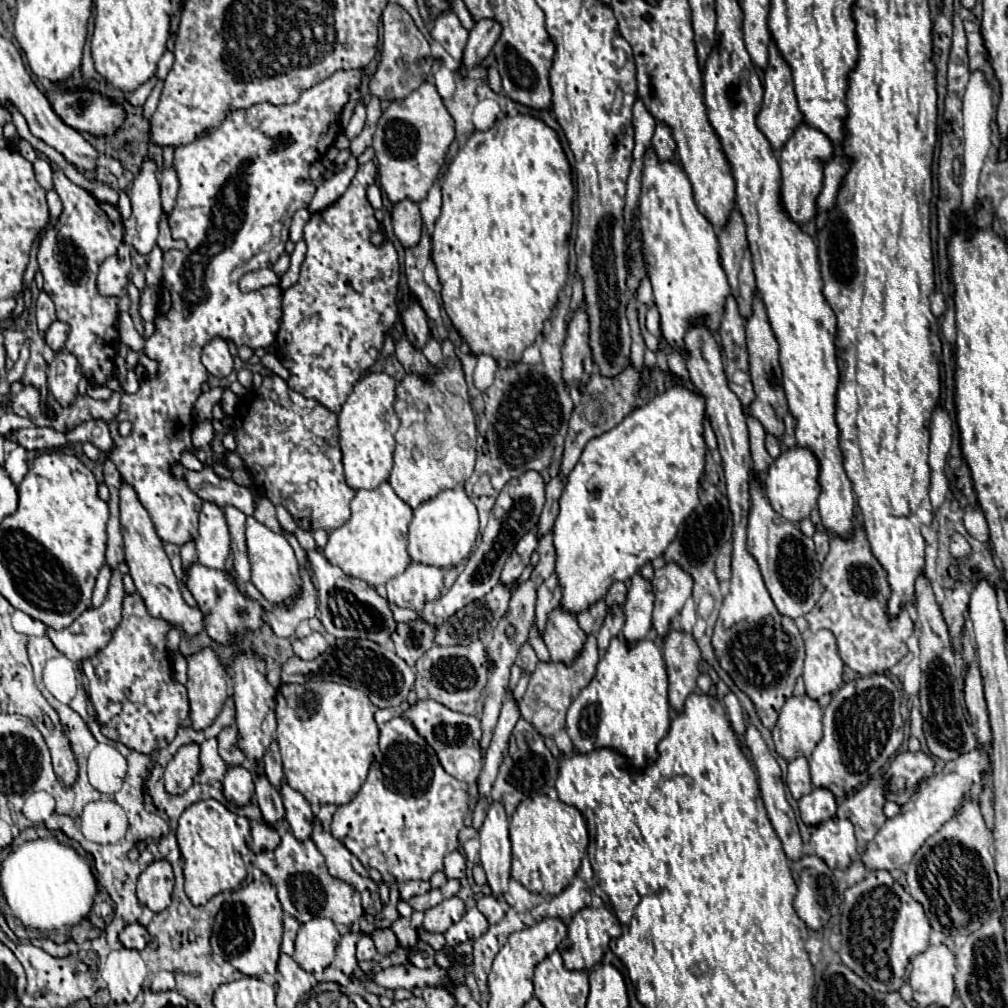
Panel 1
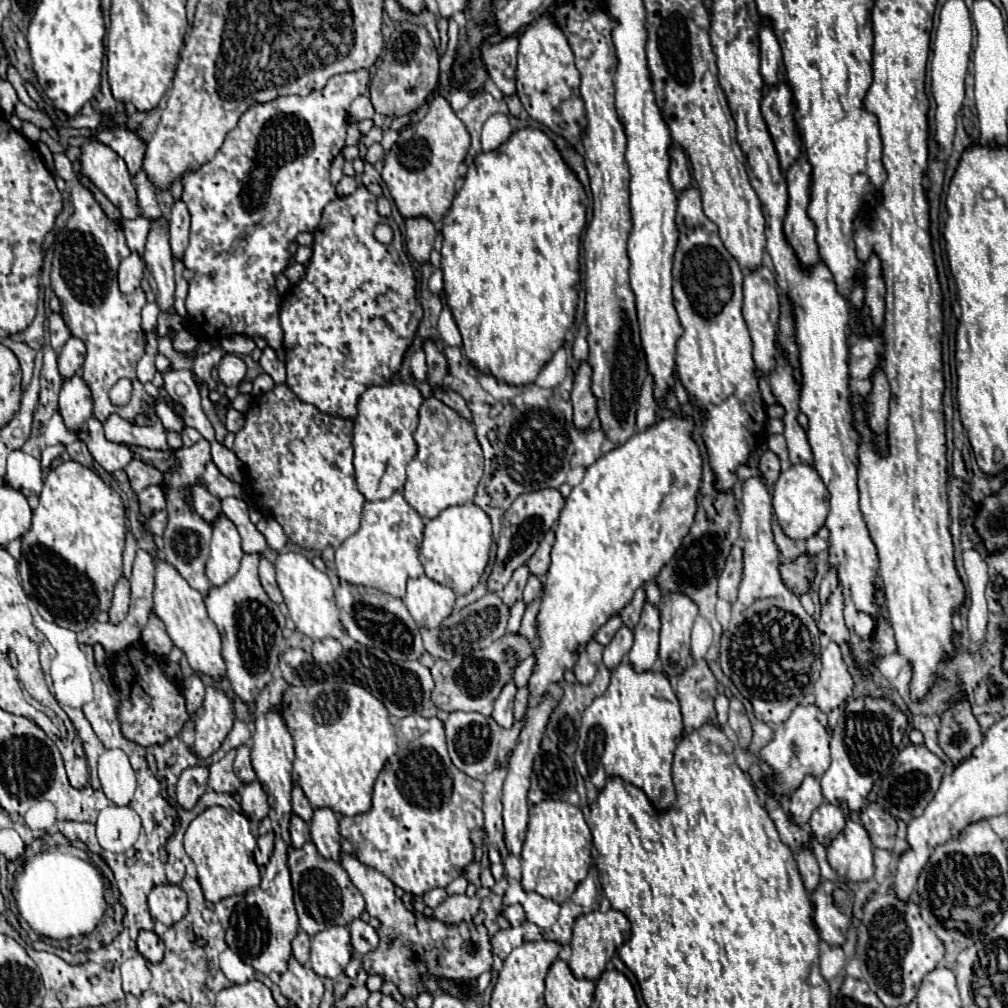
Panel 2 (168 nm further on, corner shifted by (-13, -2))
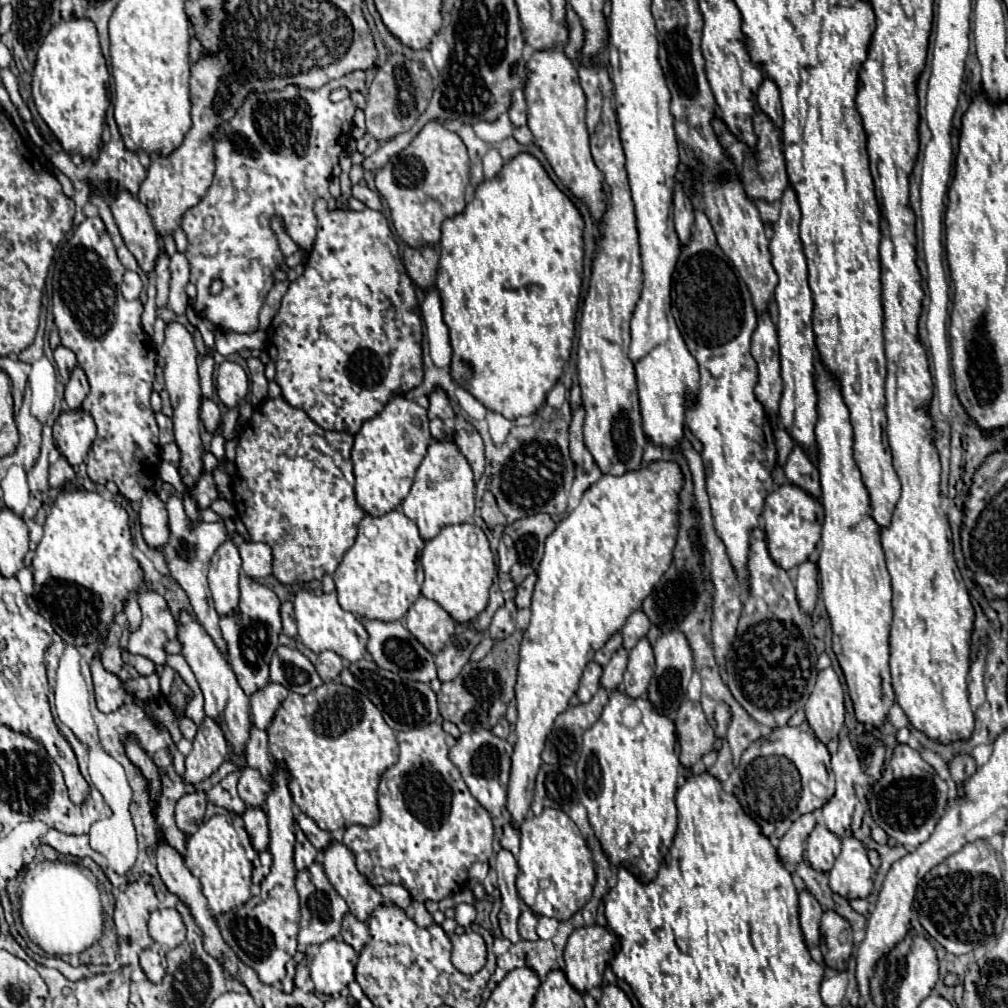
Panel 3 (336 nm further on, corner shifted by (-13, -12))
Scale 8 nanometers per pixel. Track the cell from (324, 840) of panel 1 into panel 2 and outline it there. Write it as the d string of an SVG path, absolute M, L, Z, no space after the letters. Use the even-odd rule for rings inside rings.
M340 853L340 865L348 873L350 881L360 889L366 901L366 911L382 921L378 929L380 935L378 949L362 957L364 971L368 971L370 975L380 973L384 979L392 981L404 997L416 997L422 993L420 977L424 973L434 973L446 979L470 983L478 979L484 971L492 969L492 951L490 951L492 947L484 924L475 925L470 921L460 923L456 927L446 927L444 923L440 923L438 927L438 921L434 921L432 917L416 919L414 913L402 905L402 901L398 905L398 897L394 895L396 885L386 875L378 873L376 869L370 869L368 865L362 865L350 853ZM470 945L476 945L476 949L470 951Z

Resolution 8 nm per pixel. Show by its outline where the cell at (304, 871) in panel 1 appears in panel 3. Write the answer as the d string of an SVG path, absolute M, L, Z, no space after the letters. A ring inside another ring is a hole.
M318 861L310 869L300 871L296 875L296 889L300 895L300 909L302 909L298 943L310 947L310 945L322 945L328 939L340 939L340 923L342 923L342 915L348 913L348 905L334 891L334 887L326 879L326 873L322 871L322 865Z

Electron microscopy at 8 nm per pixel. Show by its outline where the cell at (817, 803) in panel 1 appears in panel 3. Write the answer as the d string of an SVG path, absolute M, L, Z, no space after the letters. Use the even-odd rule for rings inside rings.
M816 825L808 837L808 847L804 855L806 863L810 863L810 867L814 867L816 871L828 873L838 855L840 855L840 839L826 827Z

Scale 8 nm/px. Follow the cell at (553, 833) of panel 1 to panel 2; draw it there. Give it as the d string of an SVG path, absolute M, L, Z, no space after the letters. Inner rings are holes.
M540 801L530 807L528 831L522 847L522 887L536 891L546 899L564 903L574 893L576 885L588 875L592 857L592 835L578 807L566 801Z

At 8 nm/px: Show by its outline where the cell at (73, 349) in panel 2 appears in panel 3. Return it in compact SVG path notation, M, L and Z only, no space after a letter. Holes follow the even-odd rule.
M76 367L76 369L72 371L72 377L70 377L70 381L68 381L68 385L66 385L66 391L64 391L64 397L66 397L68 407L70 407L72 411L80 409L80 405L82 405L82 401L86 399L88 391L90 391L90 387L88 387L86 375L84 375L84 371L82 371L80 367Z

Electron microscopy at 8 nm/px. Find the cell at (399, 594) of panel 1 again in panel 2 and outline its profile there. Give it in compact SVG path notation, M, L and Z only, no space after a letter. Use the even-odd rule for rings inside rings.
M422 575L408 581L406 597L402 599L414 621L422 627L438 627L452 613L454 591L448 585L436 583Z

